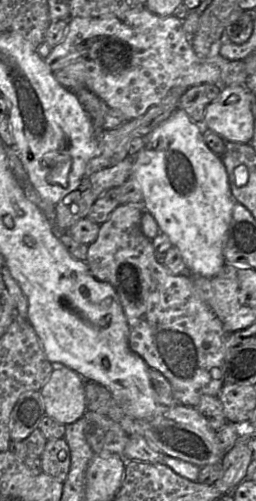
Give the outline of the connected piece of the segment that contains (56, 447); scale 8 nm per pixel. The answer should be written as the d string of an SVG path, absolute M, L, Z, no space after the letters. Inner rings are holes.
M50 439L41 455L43 472L64 482L71 468L71 451L67 441Z

